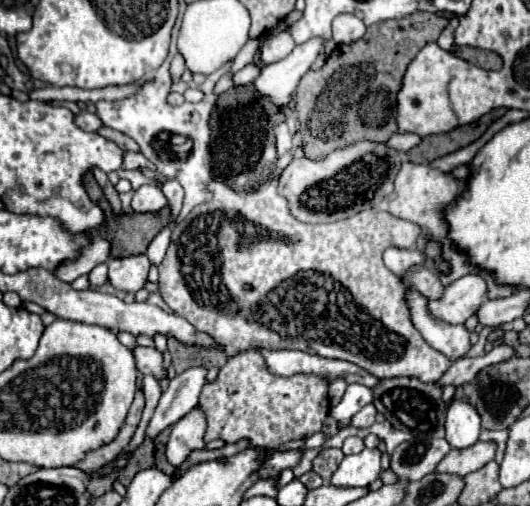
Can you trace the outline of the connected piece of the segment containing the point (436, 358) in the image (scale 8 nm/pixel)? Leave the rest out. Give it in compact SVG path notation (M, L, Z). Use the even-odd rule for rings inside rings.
M278 178L272 180L268 186L262 186L256 192L250 194L240 194L234 192L228 186L222 186L224 196L212 196L210 202L198 204L180 224L176 224L172 228L172 240L168 246L168 252L162 260L162 264L158 266L160 272L160 282L158 282L158 292L162 294L164 302L182 318L186 318L188 322L192 322L192 326L196 326L196 330L206 332L208 336L216 338L216 342L220 342L220 346L224 348L224 352L228 354L228 358L236 356L240 350L248 350L248 348L266 348L266 350L308 350L314 354L320 354L322 358L336 358L336 360L346 360L352 362L364 370L368 370L370 374L378 376L380 380L384 378L394 378L394 376L416 376L422 382L432 382L432 380L440 380L442 374L450 368L452 360L448 356L444 356L438 350L432 350L432 346L428 346L428 342L424 342L424 338L420 336L420 332L414 328L412 320L410 320L410 310L406 304L406 282L402 278L398 278L396 274L392 274L386 266L384 266L383 252L389 247L412 247L421 229L414 223L396 218L386 210L366 210L334 222L334 224L304 224L300 220L296 220L290 210L288 210L288 200L278 192ZM212 224L220 224L218 230L212 234Z

